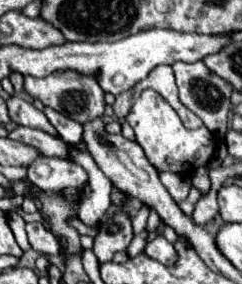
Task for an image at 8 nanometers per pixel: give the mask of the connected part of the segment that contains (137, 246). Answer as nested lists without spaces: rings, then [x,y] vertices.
[[[141,231],[139,235],[133,237],[133,243],[127,247],[127,255],[133,259],[135,255],[139,255],[147,245],[147,231]]]

